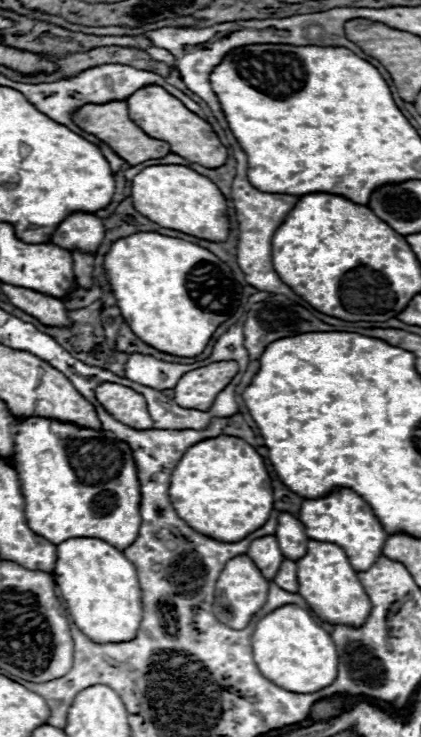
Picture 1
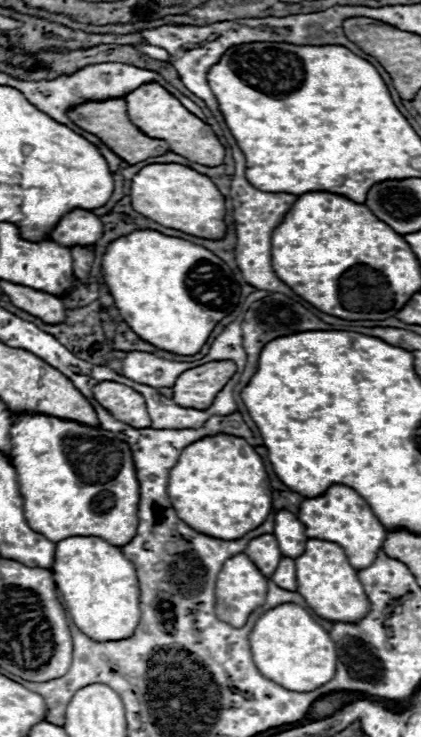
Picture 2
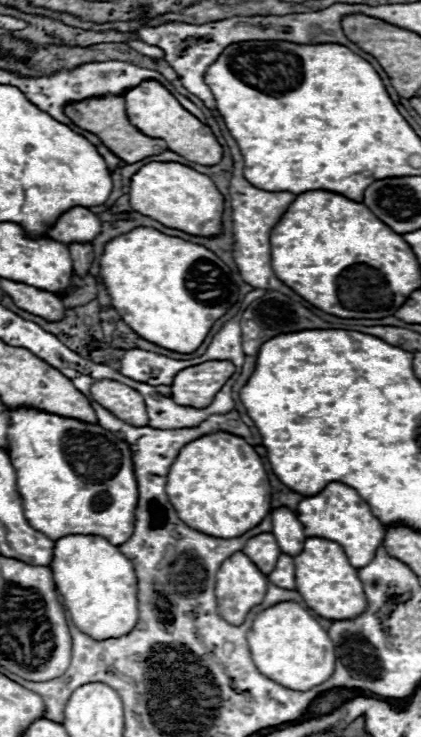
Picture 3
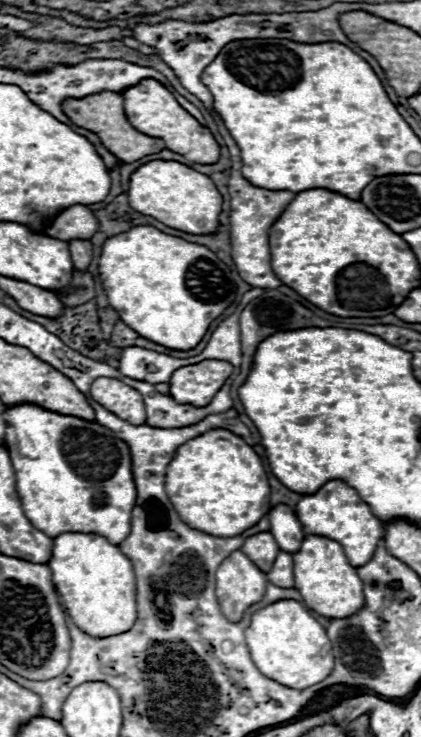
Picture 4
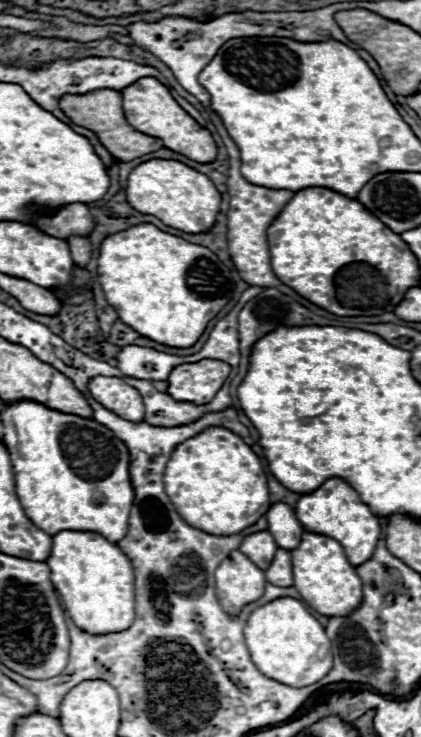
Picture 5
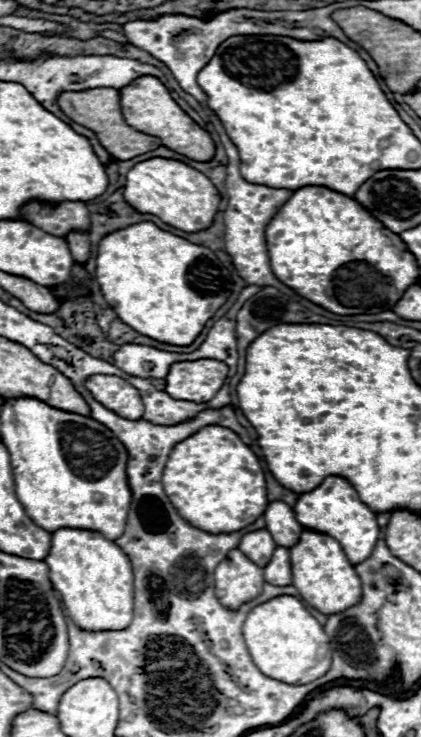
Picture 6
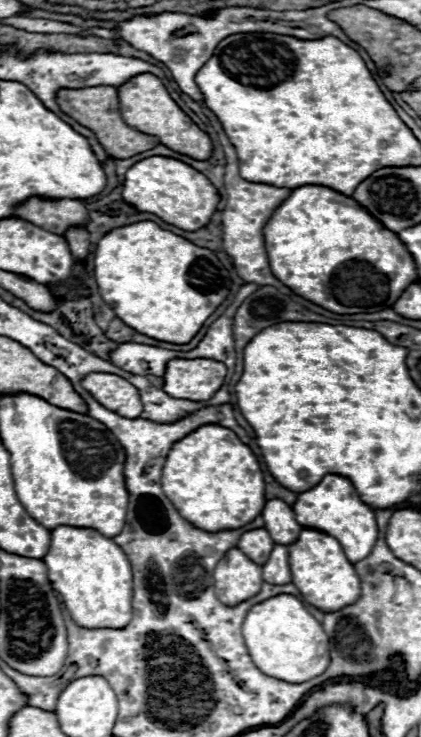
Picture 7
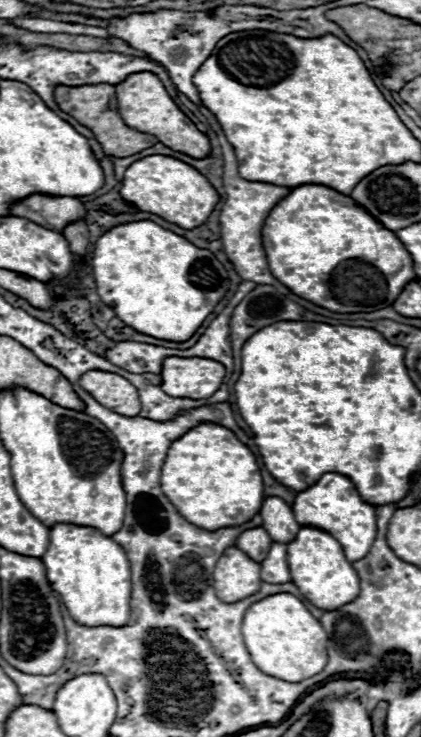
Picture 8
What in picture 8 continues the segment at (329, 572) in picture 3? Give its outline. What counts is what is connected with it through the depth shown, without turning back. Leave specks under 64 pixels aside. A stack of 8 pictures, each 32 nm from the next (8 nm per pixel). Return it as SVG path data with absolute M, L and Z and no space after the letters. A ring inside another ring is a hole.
M302 526L296 540L288 544L288 564L296 588L310 604L320 610L338 610L340 606L354 602L354 598L358 598L360 594L360 578L356 570L344 556L338 540L324 530Z

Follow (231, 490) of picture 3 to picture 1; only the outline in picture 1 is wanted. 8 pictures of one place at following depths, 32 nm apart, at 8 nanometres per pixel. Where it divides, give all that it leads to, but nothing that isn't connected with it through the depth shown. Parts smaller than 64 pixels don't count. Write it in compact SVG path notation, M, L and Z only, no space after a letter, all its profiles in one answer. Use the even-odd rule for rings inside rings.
M218 436L194 444L172 472L168 488L178 516L220 542L240 542L262 528L274 510L272 480L262 456L242 438Z

